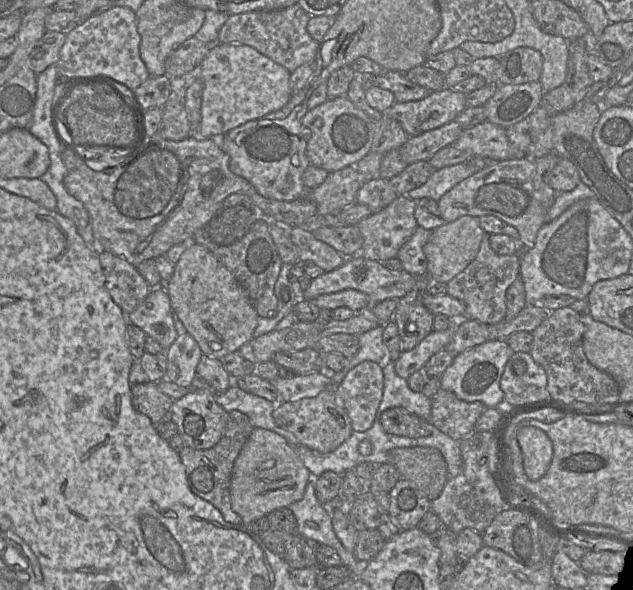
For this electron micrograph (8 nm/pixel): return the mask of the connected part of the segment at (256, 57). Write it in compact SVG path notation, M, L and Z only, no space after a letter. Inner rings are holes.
M216 42L208 46L209 51L197 68L203 83L198 130L201 137L225 135L248 121L281 109L290 101L291 73L286 68L248 45Z

